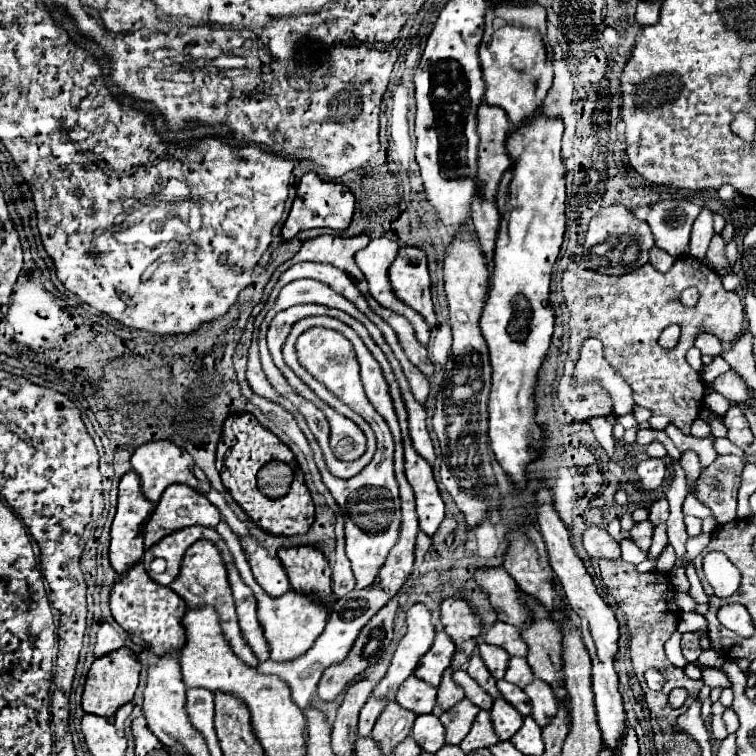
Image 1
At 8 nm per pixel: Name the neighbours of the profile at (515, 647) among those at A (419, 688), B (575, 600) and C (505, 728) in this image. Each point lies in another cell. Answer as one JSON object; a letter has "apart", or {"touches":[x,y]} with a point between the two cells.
{"A":"apart","B":"apart","C":"apart"}

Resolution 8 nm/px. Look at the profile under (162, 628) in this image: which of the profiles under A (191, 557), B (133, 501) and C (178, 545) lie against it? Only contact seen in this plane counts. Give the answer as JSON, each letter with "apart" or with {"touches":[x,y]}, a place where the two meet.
{"A":{"touches":[179,596]},"B":{"touches":[129,567]},"C":{"touches":[150,577]}}

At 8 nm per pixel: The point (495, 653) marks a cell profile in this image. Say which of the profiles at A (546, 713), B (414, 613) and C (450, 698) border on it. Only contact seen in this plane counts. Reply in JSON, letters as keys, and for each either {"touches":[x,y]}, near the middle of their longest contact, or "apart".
{"A":"apart","B":"apart","C":"apart"}

